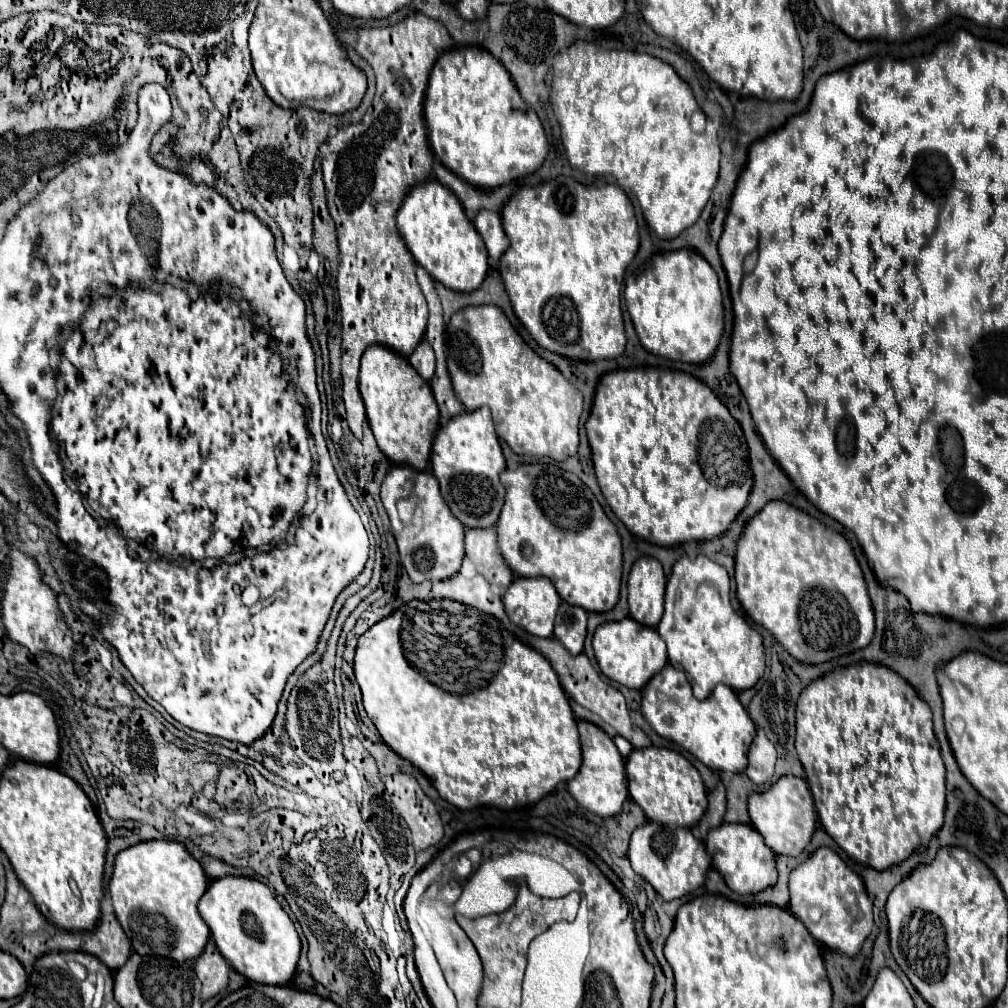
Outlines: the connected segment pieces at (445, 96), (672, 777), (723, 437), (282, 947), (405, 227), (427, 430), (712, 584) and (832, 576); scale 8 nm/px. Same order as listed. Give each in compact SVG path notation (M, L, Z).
M454 48L438 58L426 90L424 118L430 146L442 164L462 180L470 182L472 186L480 186L482 190L494 190L536 172L548 154L544 126L534 108L522 100L514 80L510 78L510 72L502 66L502 62L482 48Z
M656 746L634 750L626 760L626 774L630 798L644 810L648 820L692 828L706 812L706 788L698 770L674 750Z
M651 366L606 372L598 382L586 432L608 506L632 534L650 544L666 548L690 540L712 540L724 534L746 506L752 470L744 432L718 396L688 372Z
M218 878L200 898L198 910L222 956L242 976L270 986L284 986L292 980L302 948L300 936L266 884L254 878Z
M440 182L416 184L396 214L398 230L416 262L454 292L476 290L488 272L488 252L458 198Z
M374 344L366 348L362 356L360 394L364 398L368 424L376 436L378 448L396 464L408 464L416 470L424 470L440 420L430 384L418 376L404 356Z
M698 554L694 560L682 556L674 564L666 586L664 616L658 624L658 634L668 646L670 666L686 672L694 696L700 700L710 698L716 684L746 690L764 674L762 636L734 612L726 568L704 554Z
M768 502L746 524L736 546L734 578L748 616L804 664L852 654L874 636L874 612L850 542L786 502Z

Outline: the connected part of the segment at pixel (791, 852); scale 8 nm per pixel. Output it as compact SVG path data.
M784 776L776 784L772 784L770 790L752 794L748 800L748 812L754 828L764 836L766 846L784 856L798 856L808 846L818 820L808 782L796 776Z

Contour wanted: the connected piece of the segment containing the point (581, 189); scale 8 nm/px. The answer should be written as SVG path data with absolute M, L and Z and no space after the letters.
M554 178L546 184L540 184L536 188L524 186L520 188L502 208L500 212L502 216L502 226L506 230L506 236L510 238L510 248L502 254L500 258L500 276L506 284L506 290L510 294L510 302L512 308L516 312L516 316L520 318L520 322L526 326L526 330L530 332L530 336L546 350L562 354L566 358L574 358L574 360L606 360L606 358L618 358L624 352L626 346L626 334L624 334L624 322L622 322L622 310L620 310L620 290L622 290L622 280L624 280L624 272L628 268L628 264L632 262L632 258L638 252L640 246L640 238L638 238L638 226L636 226L636 218L634 218L634 208L632 202L628 200L628 196L624 194L624 190L620 186L608 184L608 186L584 186L572 178Z

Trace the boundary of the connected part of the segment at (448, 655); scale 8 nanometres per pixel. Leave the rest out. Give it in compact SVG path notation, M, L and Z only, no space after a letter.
M432 600L432 606L428 608L416 608L414 604L400 606L394 614L376 622L370 630L366 630L358 638L354 674L364 696L364 708L368 712L368 718L374 722L382 740L398 756L410 760L420 772L424 772L430 778L432 786L438 790L440 798L454 804L456 808L468 810L468 808L488 804L500 810L512 810L516 806L528 806L528 804L538 802L546 794L550 794L556 788L556 784L574 778L580 768L582 752L580 752L580 738L576 730L576 718L568 704L568 696L564 694L550 662L546 662L546 658L542 658L542 654L538 654L534 648L524 646L512 636L508 636L502 630L502 624L494 616L482 614L480 610L474 610L472 606L462 606L452 600Z

